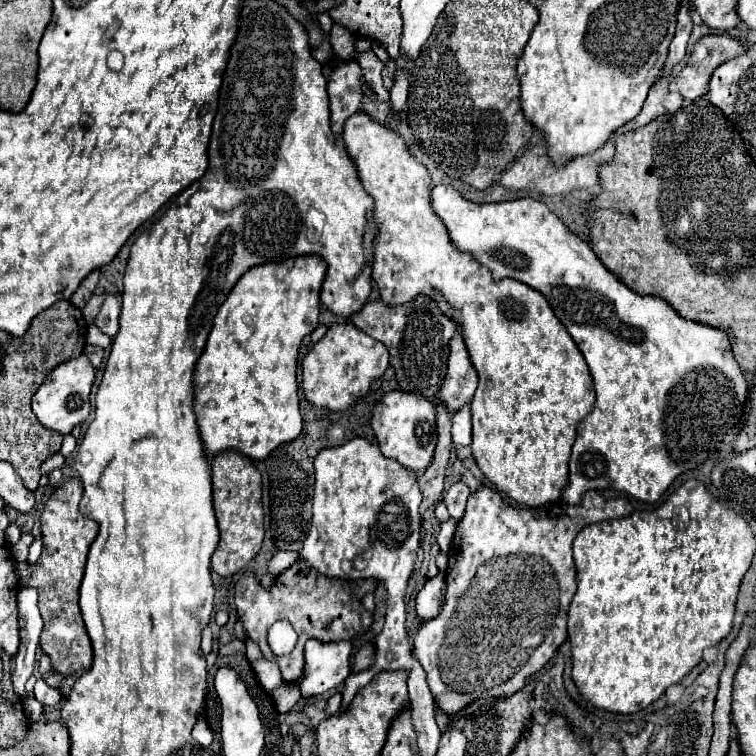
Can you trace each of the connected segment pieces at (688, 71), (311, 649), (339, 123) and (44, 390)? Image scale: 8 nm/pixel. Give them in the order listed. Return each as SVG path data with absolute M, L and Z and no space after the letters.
M709 34L695 42L693 52L687 60L687 66L673 78L669 84L671 92L679 92L687 100L695 100L707 94L711 74L723 62L741 56L747 50L747 44L729 36L729 34Z
M313 638L307 640L303 674L299 680L291 682L291 686L297 686L303 698L317 696L341 686L349 676L351 652L351 642L325 644Z
M355 60L341 62L329 76L329 102L331 102L331 132L341 136L345 120L361 110L361 68Z
M83 354L81 358L67 360L65 364L59 364L51 370L51 374L45 378L43 386L33 396L33 414L37 420L51 430L57 430L59 434L69 434L73 426L81 424L89 416L89 392L95 380L95 368Z

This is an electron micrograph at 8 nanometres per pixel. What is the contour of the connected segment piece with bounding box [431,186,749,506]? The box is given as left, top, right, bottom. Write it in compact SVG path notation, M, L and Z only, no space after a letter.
M433 186L431 188L431 208L433 212L441 218L441 222L445 224L451 244L459 250L459 252L469 252L475 260L479 260L479 264L487 266L493 274L495 280L503 280L503 278L513 278L519 280L527 286L531 286L533 290L541 292L545 296L545 300L549 302L549 306L553 308L553 312L557 314L557 318L565 324L567 332L571 334L571 338L575 340L575 344L579 346L579 350L585 356L585 362L589 366L589 372L593 376L593 384L595 384L595 394L597 394L597 402L593 412L579 424L577 428L577 440L573 444L573 454L571 454L571 462L569 462L569 486L563 492L563 500L571 506L577 506L585 492L589 490L603 490L603 488L611 488L611 490L621 490L627 492L631 496L635 496L637 500L643 500L647 504L655 504L659 502L659 498L665 494L665 490L673 484L673 480L677 476L681 476L687 470L695 470L701 464L705 464L711 456L711 450L715 450L713 444L723 442L725 434L735 428L743 414L745 414L745 406L747 406L747 378L743 376L737 360L733 358L733 350L729 344L729 336L723 330L711 328L707 324L701 322L693 322L687 320L683 316L679 316L663 298L657 296L639 296L633 290L629 290L623 282L619 282L597 258L597 254L589 248L589 244L585 240L581 240L579 236L575 236L573 232L569 232L563 222L549 212L549 208L533 198L519 198L513 202L499 202L499 204L473 204L469 200L465 200L453 186Z

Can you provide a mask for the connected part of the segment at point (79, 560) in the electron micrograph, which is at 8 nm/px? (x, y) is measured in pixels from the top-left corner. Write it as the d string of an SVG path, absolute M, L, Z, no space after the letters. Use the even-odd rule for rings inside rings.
M77 478L67 480L59 490L55 490L43 512L41 512L41 534L43 534L43 554L35 562L41 572L41 590L39 592L39 610L43 614L43 632L41 632L41 650L49 654L53 666L65 674L79 674L87 670L93 662L93 650L85 624L79 610L79 584L83 580L85 560L91 542L97 536L97 522L83 518L79 512L79 500L83 496L83 486Z

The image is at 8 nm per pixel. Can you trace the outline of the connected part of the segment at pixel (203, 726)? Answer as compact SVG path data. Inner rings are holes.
M203 718L197 720L197 724L195 724L195 728L193 728L193 738L195 738L203 748L207 748L207 746L213 742L213 732L211 732L209 724L207 724Z

